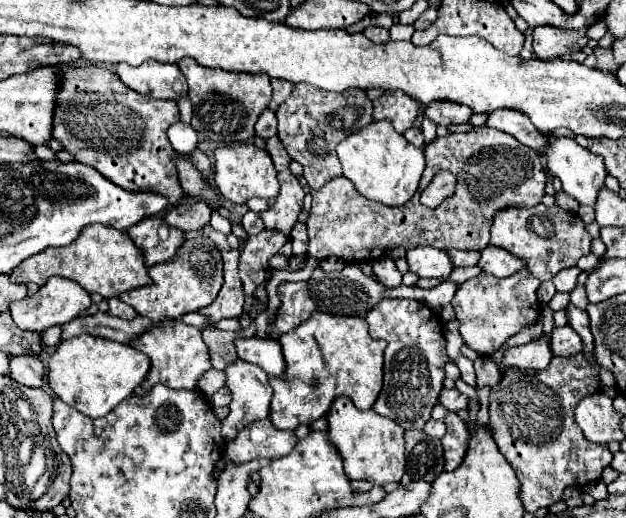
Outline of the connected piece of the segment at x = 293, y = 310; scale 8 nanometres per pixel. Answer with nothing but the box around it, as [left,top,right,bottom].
[270,283,316,337]

